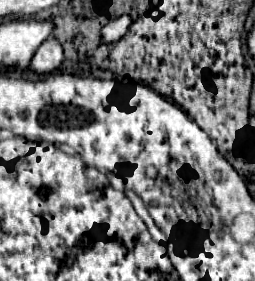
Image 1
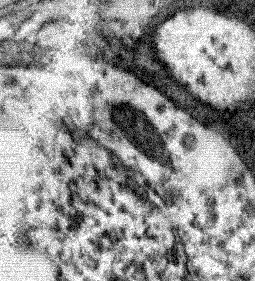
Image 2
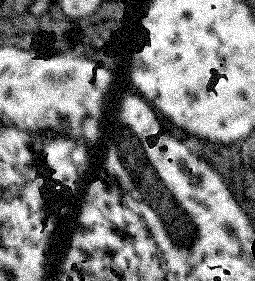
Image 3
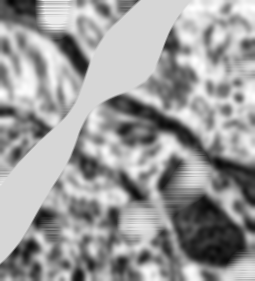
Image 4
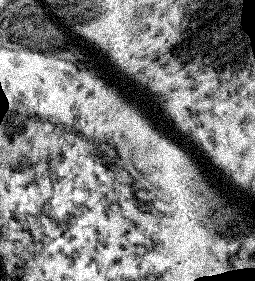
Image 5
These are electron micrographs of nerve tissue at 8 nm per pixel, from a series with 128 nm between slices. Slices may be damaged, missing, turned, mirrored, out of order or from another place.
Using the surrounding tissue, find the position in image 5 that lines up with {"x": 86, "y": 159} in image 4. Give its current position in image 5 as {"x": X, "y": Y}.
{"x": 93, "y": 137}

